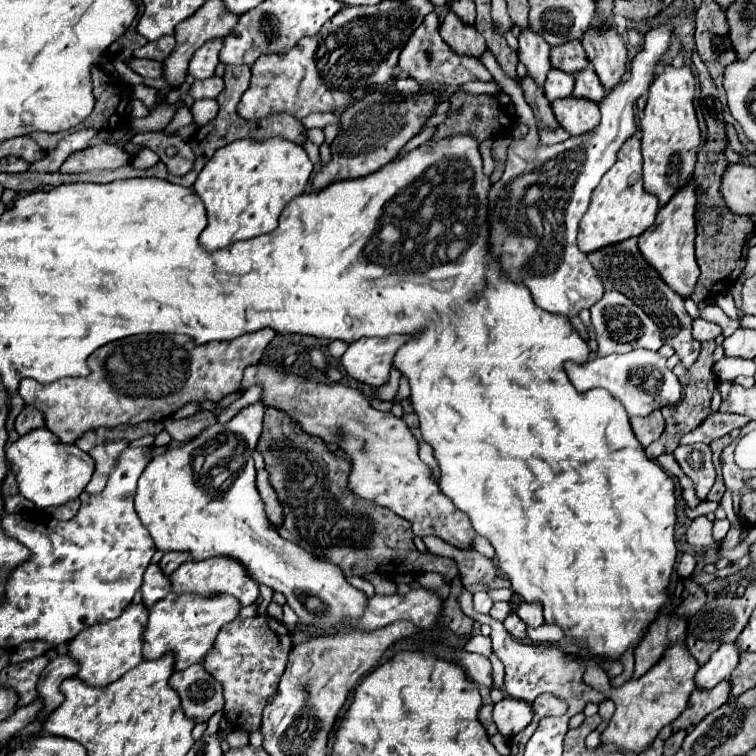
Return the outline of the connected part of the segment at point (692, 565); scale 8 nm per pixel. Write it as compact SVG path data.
M682 555L676 563L676 571L680 577L690 577L694 569L696 569L696 559L692 555Z

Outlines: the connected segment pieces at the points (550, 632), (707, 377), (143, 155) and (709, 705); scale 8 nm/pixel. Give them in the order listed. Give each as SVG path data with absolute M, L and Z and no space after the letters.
M544 623L544 625L536 627L536 629L530 629L530 627L528 627L528 637L530 637L532 641L538 641L538 643L554 641L554 639L556 639L556 627L552 627L552 625L548 625L548 623Z
M704 341L704 343L702 343L702 351L700 351L696 363L694 363L688 371L684 371L684 367L680 367L680 365L674 367L674 373L676 373L676 377L680 379L682 387L686 389L686 395L684 395L684 399L682 399L676 407L664 407L662 415L664 415L664 419L666 419L666 429L664 429L662 437L660 437L658 441L654 441L654 443L646 449L646 455L648 455L650 459L660 457L662 453L674 453L674 449L676 449L678 443L680 443L680 437L682 437L684 433L696 429L696 427L712 413L712 411L710 411L710 399L712 399L712 391L714 391L714 387L716 387L716 377L714 377L714 373L712 373L712 365L714 365L712 353L714 353L714 349L716 349L716 343L714 343L714 341Z
M142 149L142 151L132 159L132 165L134 165L136 169L148 169L148 167L152 167L156 161L158 161L158 155L156 155L154 151Z
M722 681L710 691L694 689L688 701L688 707L682 711L682 715L672 723L672 733L678 733L682 729L688 729L690 725L700 723L706 715L716 711L720 705L728 701L728 681Z

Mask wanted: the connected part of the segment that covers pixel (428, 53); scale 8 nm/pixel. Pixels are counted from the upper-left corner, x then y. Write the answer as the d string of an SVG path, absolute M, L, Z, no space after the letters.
M436 13L426 15L424 23L412 33L406 47L402 49L398 67L402 71L406 71L412 79L416 79L418 83L430 83L430 85L448 83L448 85L458 85L460 87L468 81L492 81L492 75L488 73L488 69L478 59L454 55L454 51L440 39L438 27L440 27L438 15Z

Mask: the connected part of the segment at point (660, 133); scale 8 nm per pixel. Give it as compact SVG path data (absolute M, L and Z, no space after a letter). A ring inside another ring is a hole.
M664 67L664 71L654 79L650 85L650 97L644 109L644 117L640 119L640 131L642 131L642 155L644 155L644 189L658 197L660 205L666 205L684 185L692 181L694 165L696 165L696 153L700 145L700 129L696 121L694 111L694 91L696 91L696 79L690 73L688 67Z

